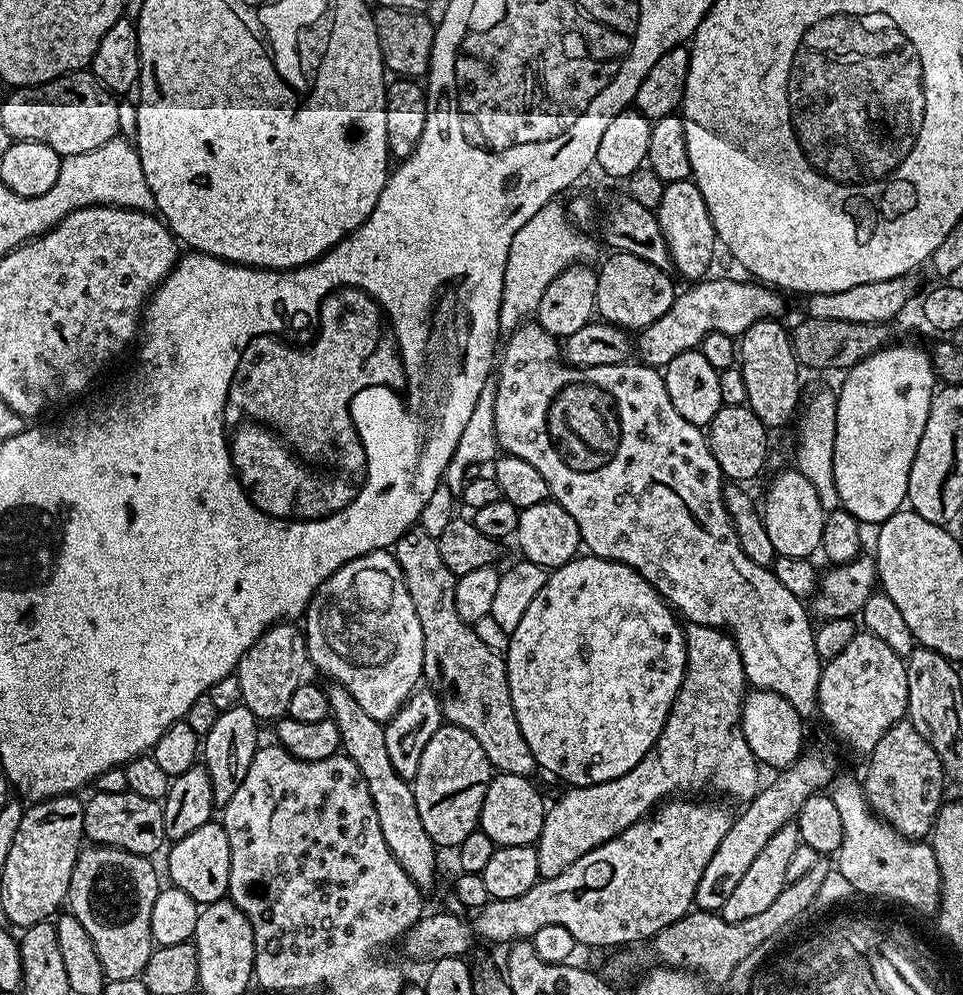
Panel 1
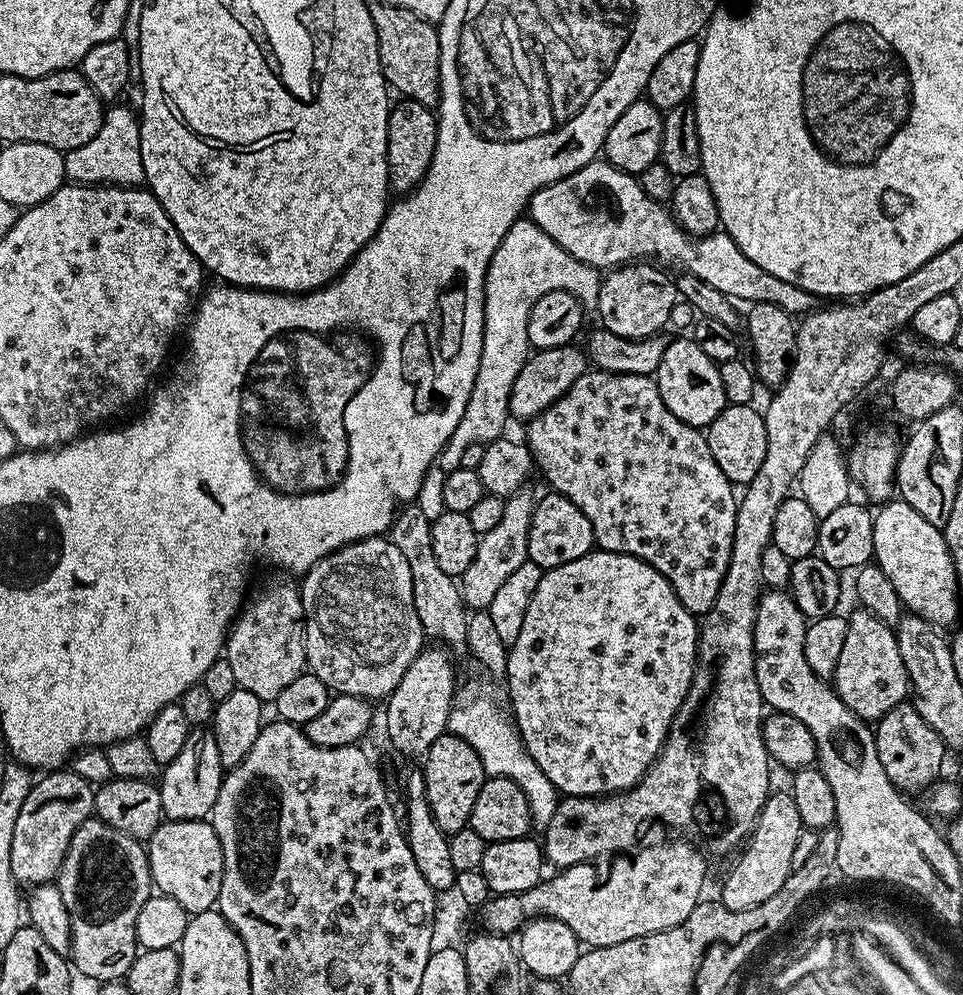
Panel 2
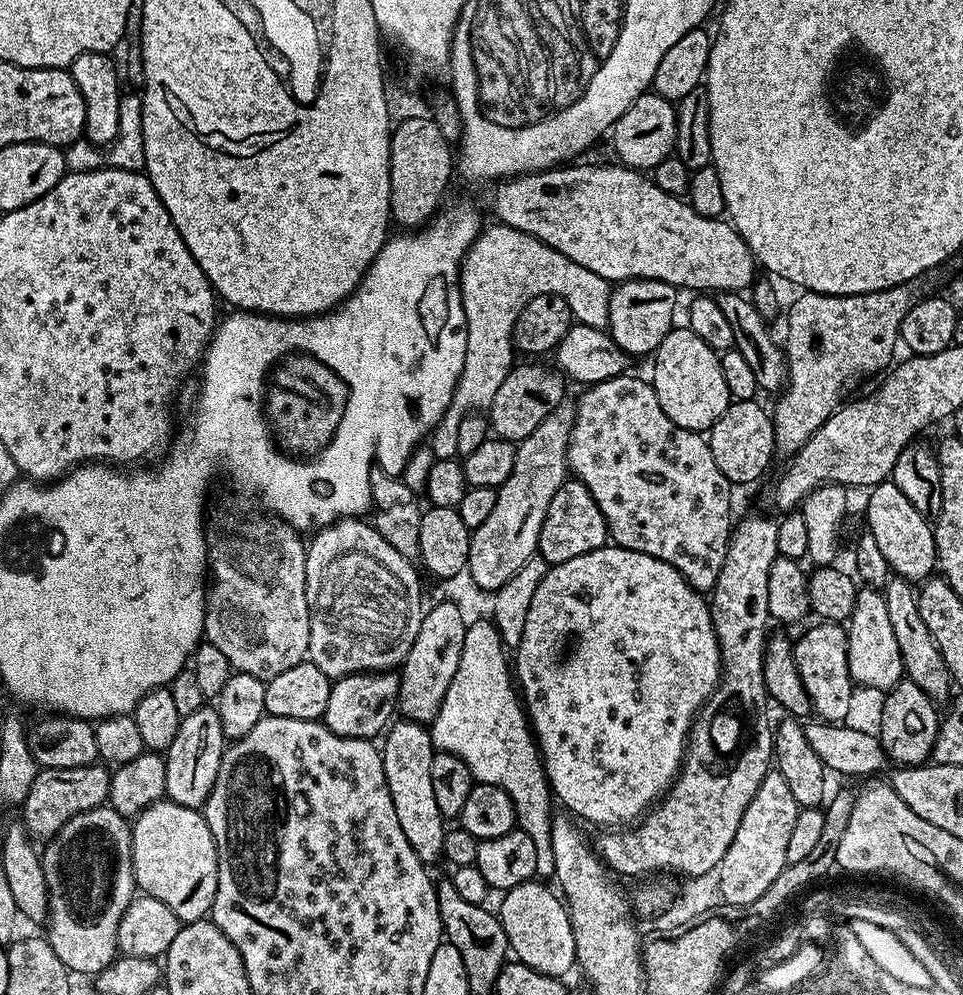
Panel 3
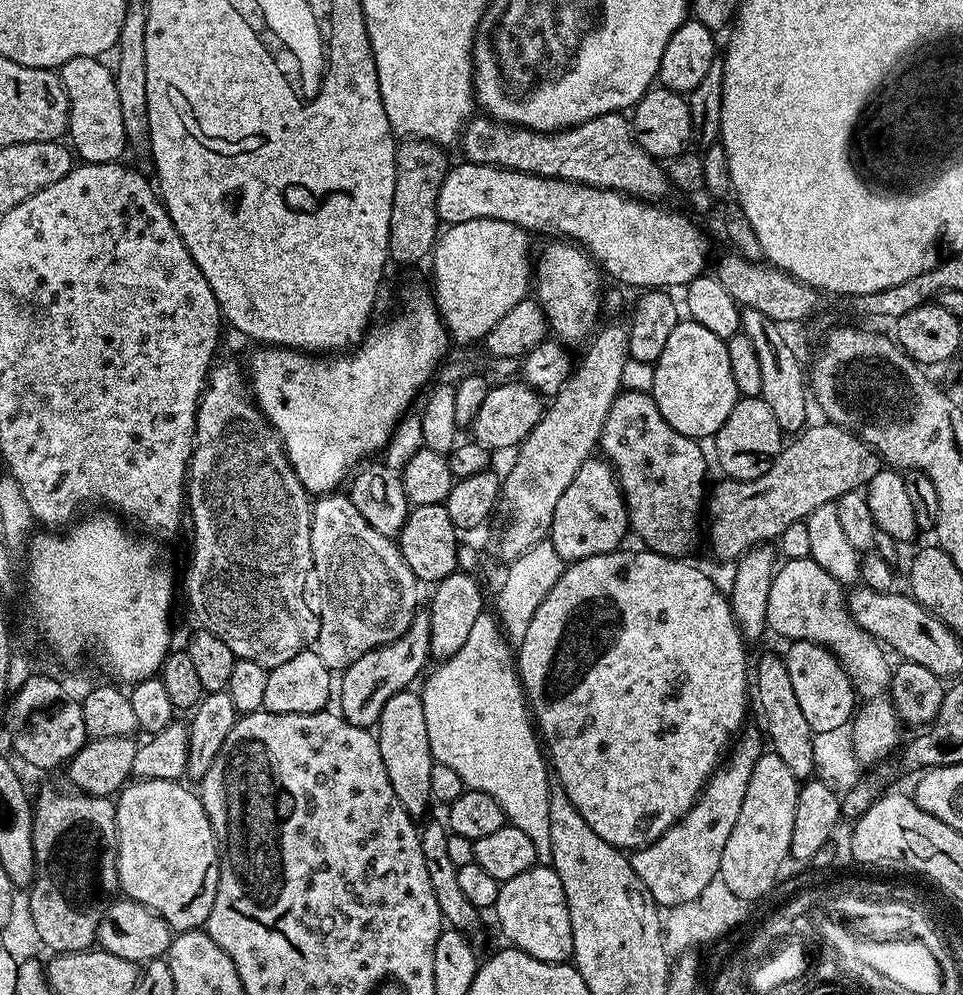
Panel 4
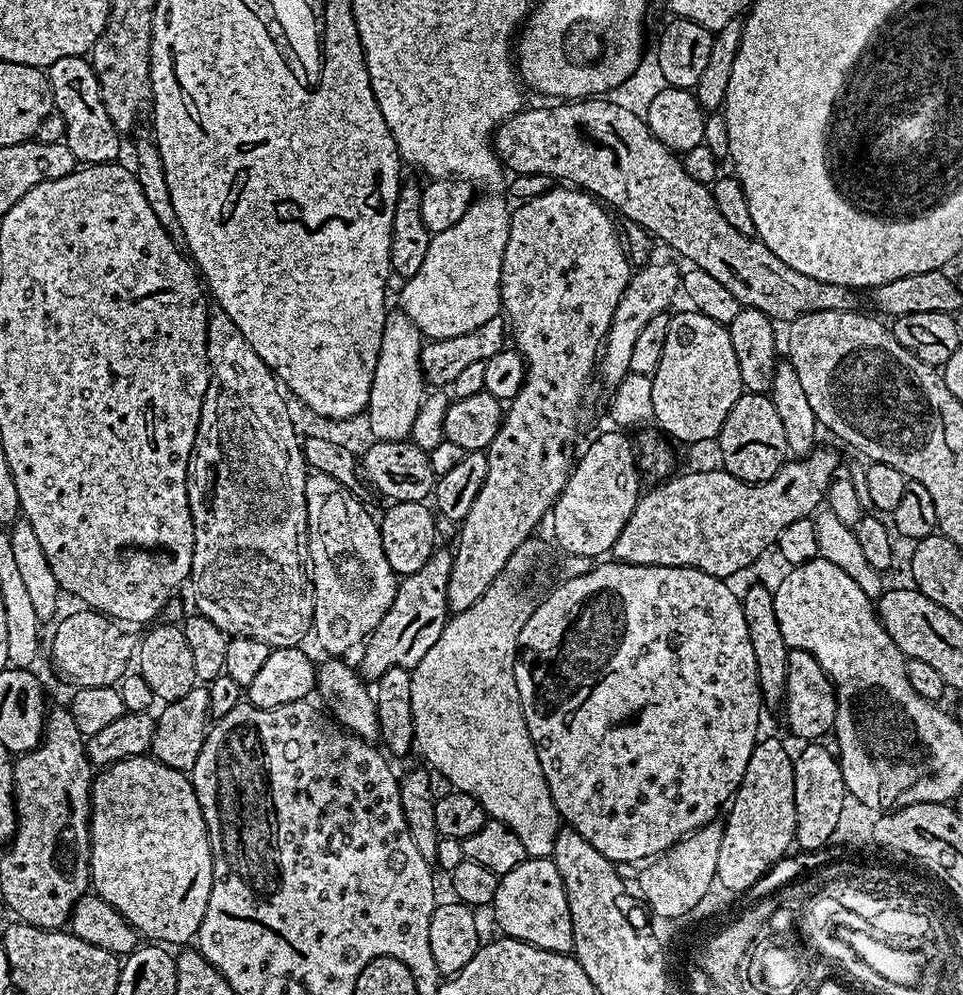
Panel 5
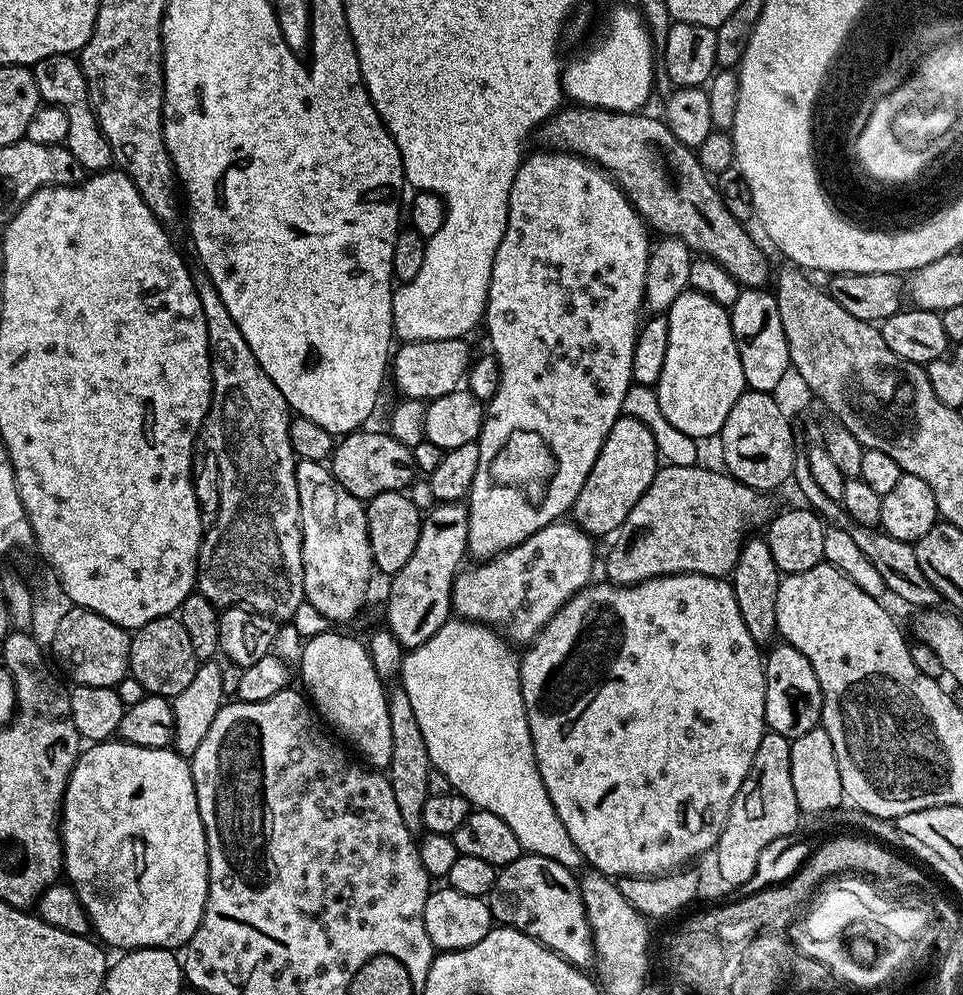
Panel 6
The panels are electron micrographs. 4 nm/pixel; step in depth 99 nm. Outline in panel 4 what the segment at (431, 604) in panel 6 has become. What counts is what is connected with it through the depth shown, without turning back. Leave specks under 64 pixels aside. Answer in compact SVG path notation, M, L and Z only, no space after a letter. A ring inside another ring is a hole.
M417 614L409 629L396 641L368 650L342 672L338 680L339 715L359 728L371 729L379 722L383 707L394 694L412 686L416 675L425 671L424 663L430 660L430 622L427 615Z

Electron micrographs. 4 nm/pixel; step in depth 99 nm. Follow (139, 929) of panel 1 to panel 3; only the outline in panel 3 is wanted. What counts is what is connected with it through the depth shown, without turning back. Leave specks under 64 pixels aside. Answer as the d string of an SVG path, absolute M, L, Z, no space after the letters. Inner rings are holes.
M101 806L94 810L86 810L82 814L70 818L70 822L66 822L66 826L62 826L62 830L58 830L55 836L51 837L45 844L48 845L42 848L42 859L49 894L49 908L46 921L46 928L48 928L46 939L48 945L52 947L54 954L58 954L58 958L68 967L69 972L76 972L82 978L95 978L99 972L106 970L106 966L110 966L117 960L118 922L122 922L122 914L126 914L126 906L130 906L130 902L138 892L136 887L136 871L132 861L132 829L129 821L122 814L115 812L111 806Z

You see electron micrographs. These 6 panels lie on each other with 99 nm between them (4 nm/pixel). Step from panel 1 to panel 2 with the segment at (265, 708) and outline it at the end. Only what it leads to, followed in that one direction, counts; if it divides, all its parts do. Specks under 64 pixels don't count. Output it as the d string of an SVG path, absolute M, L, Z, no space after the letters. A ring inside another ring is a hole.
M280 584L277 588L268 588L265 592L260 592L256 597L243 605L242 611L237 615L233 625L228 630L228 638L226 641L226 659L230 662L230 667L234 669L234 678L236 679L237 688L242 690L248 690L252 694L256 694L260 701L272 702L275 701L278 694L282 694L282 690L286 690L286 686L290 686L290 682L294 682L294 678L298 678L305 671L306 663L305 660L306 650L304 649L304 610L303 602L300 600L300 589L299 587L293 586L291 588L288 584Z

